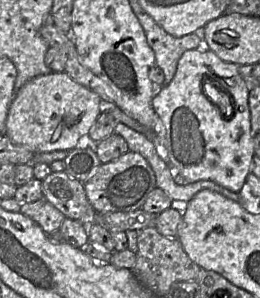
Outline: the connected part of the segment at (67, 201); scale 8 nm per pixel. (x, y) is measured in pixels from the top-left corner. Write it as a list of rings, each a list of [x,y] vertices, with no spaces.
[[[52,172],[42,180],[43,197],[67,219],[84,225],[95,224],[97,212],[90,204],[84,183],[64,172]]]

